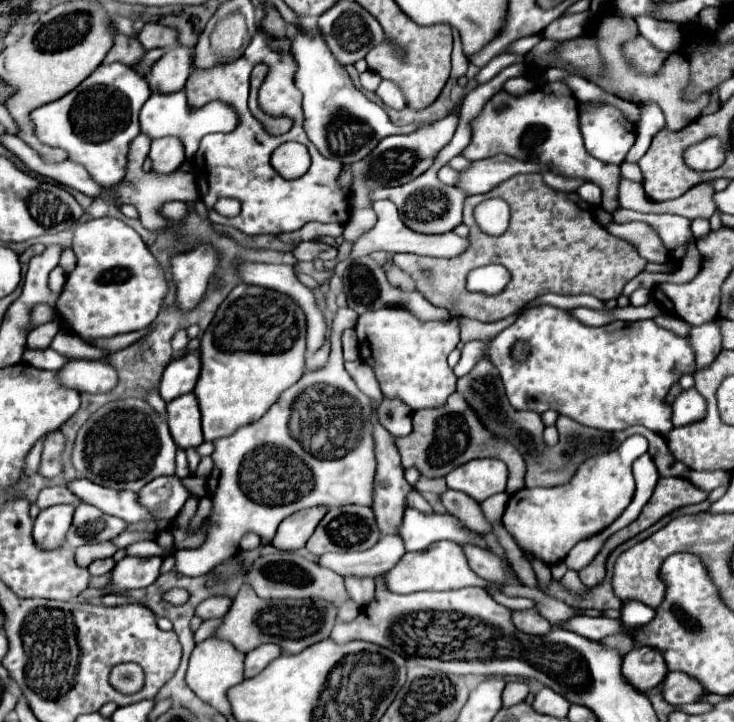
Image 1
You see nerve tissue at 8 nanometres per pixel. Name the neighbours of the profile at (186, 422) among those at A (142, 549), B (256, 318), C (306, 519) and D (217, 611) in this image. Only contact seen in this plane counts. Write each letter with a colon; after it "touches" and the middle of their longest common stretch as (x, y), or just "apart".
A: apart
B: touches (200, 415)
C: apart
D: apart

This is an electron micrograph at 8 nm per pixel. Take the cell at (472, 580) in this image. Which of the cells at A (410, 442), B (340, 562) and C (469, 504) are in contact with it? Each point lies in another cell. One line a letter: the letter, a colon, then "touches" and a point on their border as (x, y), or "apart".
A: apart
B: touches (395, 564)
C: apart

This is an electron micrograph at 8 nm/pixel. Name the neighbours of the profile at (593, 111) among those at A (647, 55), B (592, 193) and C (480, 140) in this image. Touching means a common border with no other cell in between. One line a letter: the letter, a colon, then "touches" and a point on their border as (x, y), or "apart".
A: apart
B: apart
C: touches (584, 145)

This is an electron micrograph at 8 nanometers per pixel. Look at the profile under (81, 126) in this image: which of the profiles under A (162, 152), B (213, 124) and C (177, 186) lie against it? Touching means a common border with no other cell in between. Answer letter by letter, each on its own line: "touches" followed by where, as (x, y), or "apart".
A: apart
B: touches (139, 113)
C: touches (127, 160)

